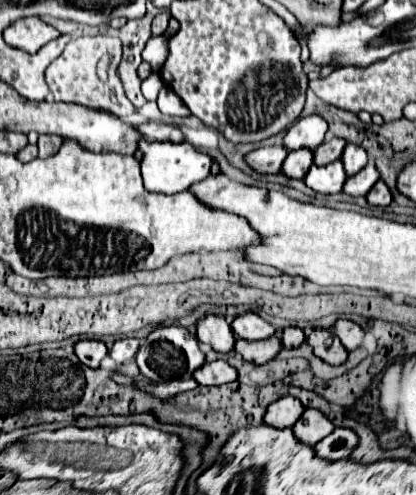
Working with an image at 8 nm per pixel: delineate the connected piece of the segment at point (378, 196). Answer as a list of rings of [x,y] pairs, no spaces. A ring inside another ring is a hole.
[[[377,181],[375,187],[367,193],[367,201],[369,201],[369,205],[387,207],[387,205],[393,201],[393,195],[391,195],[389,187],[387,187],[383,181]]]

